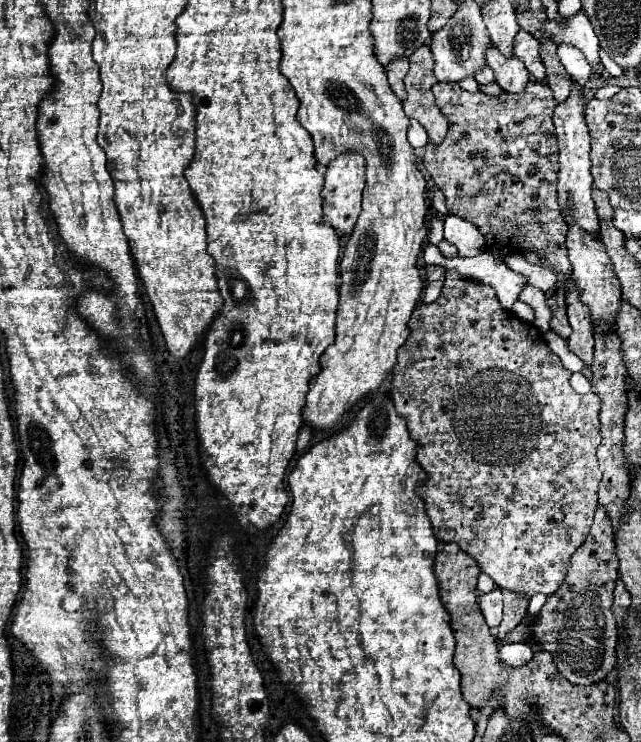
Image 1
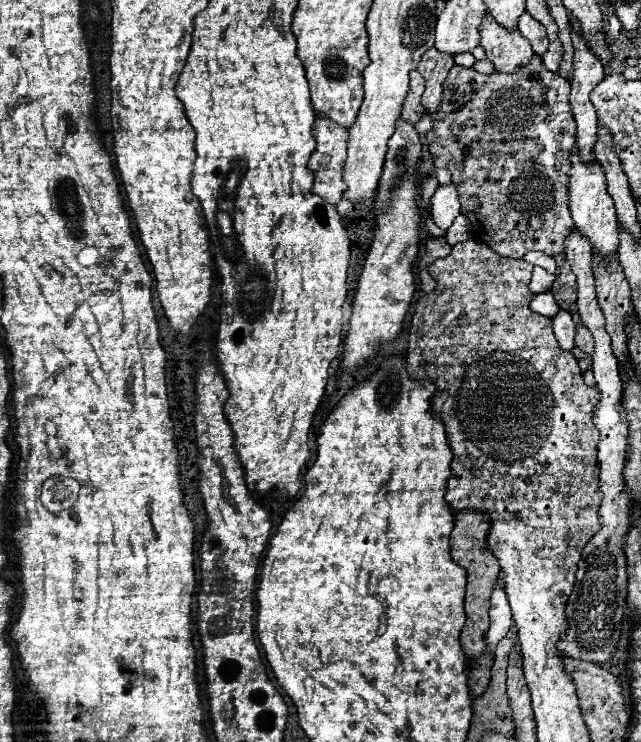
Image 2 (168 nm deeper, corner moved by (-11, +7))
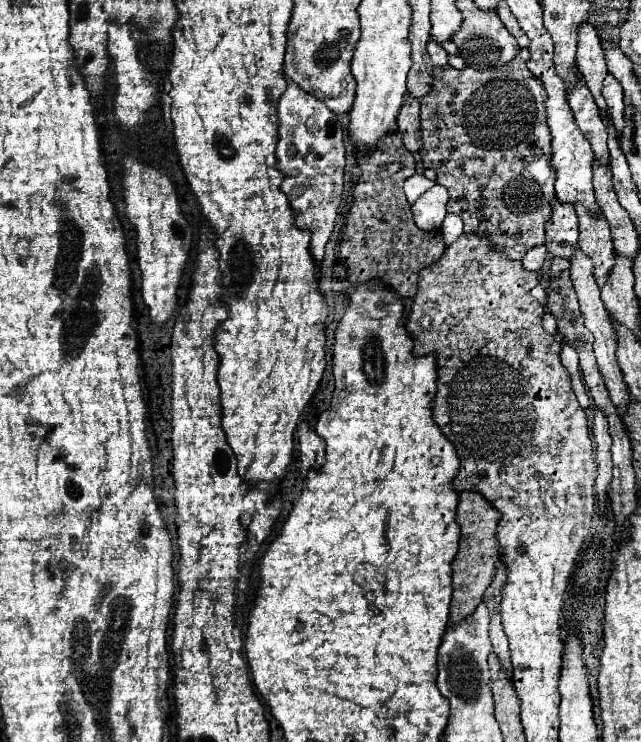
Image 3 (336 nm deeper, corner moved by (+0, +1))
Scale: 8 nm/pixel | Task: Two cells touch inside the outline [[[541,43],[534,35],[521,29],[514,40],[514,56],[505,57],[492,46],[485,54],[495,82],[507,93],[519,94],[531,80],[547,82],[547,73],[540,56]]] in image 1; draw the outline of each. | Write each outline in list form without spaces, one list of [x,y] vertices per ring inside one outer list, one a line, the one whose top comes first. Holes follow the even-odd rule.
[[[521,29],[514,40],[514,56],[525,64],[532,80],[539,83],[547,82],[547,73],[540,56],[541,43],[534,35]]]
[[[492,46],[485,54],[489,68],[493,69],[495,82],[507,93],[519,94],[532,80],[532,76],[525,68],[525,64],[517,56],[505,57]]]

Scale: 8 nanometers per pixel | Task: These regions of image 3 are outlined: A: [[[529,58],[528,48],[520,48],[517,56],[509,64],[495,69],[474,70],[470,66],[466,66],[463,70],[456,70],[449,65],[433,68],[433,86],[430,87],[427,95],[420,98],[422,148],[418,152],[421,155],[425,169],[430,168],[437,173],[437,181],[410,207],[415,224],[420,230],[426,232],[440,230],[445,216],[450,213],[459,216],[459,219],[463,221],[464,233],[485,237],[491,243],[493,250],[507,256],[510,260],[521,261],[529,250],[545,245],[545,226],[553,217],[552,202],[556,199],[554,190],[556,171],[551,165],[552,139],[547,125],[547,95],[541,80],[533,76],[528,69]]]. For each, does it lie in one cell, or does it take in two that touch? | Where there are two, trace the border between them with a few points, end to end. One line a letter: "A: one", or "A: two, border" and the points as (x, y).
A: two, border (436, 184), (440, 183), (448, 192), (448, 199), (445, 204), (448, 212)

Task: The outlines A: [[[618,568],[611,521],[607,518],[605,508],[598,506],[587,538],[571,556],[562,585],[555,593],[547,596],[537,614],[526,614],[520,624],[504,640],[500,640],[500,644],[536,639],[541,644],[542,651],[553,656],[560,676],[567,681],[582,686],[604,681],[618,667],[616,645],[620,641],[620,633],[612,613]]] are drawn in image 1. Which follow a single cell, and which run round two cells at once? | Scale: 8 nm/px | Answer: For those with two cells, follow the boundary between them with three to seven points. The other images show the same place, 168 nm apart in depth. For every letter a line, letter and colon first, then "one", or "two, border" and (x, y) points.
A: one

